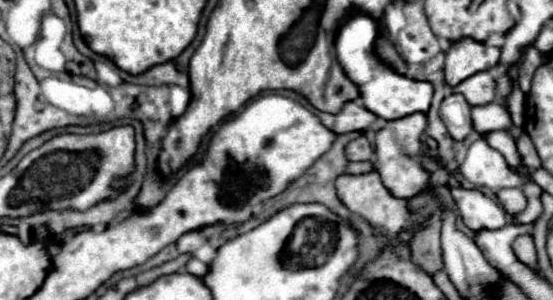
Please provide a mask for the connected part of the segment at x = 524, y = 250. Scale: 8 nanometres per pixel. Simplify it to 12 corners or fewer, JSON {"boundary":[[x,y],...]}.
{"boundary":[[519,235],[513,251],[519,261],[537,269],[533,235]]}

